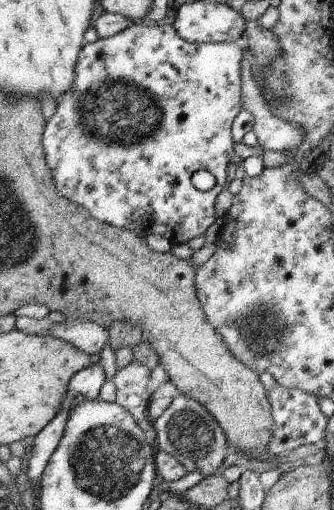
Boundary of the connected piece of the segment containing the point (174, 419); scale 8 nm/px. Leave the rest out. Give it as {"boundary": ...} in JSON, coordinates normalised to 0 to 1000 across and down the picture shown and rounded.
{"boundary":[[[530,775],[464,824],[467,876],[524,896],[563,924],[599,922],[632,933],[674,898],[674,847],[653,824],[596,788],[560,775]]]}

